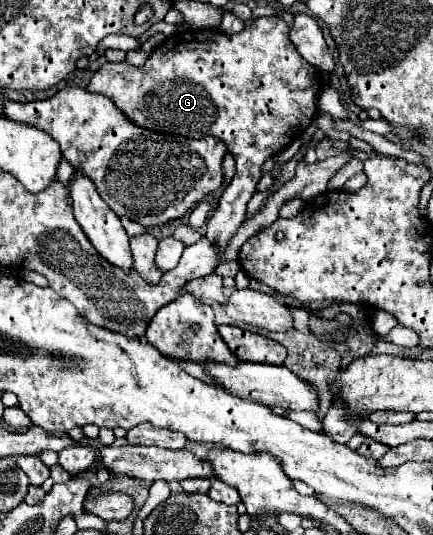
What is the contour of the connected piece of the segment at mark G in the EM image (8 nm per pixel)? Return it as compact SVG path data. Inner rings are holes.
M269 16L253 20L253 24L239 34L225 34L221 30L177 32L157 46L139 68L127 62L105 62L91 76L87 90L107 96L135 126L185 138L217 136L227 144L229 152L237 160L237 174L219 198L205 234L217 246L227 246L229 238L235 234L233 230L237 230L245 218L247 202L255 194L263 162L285 150L293 140L301 138L303 128L313 122L317 114L315 98L321 90L321 72L309 66L309 62L293 50L293 44L289 44L289 26L281 18Z

